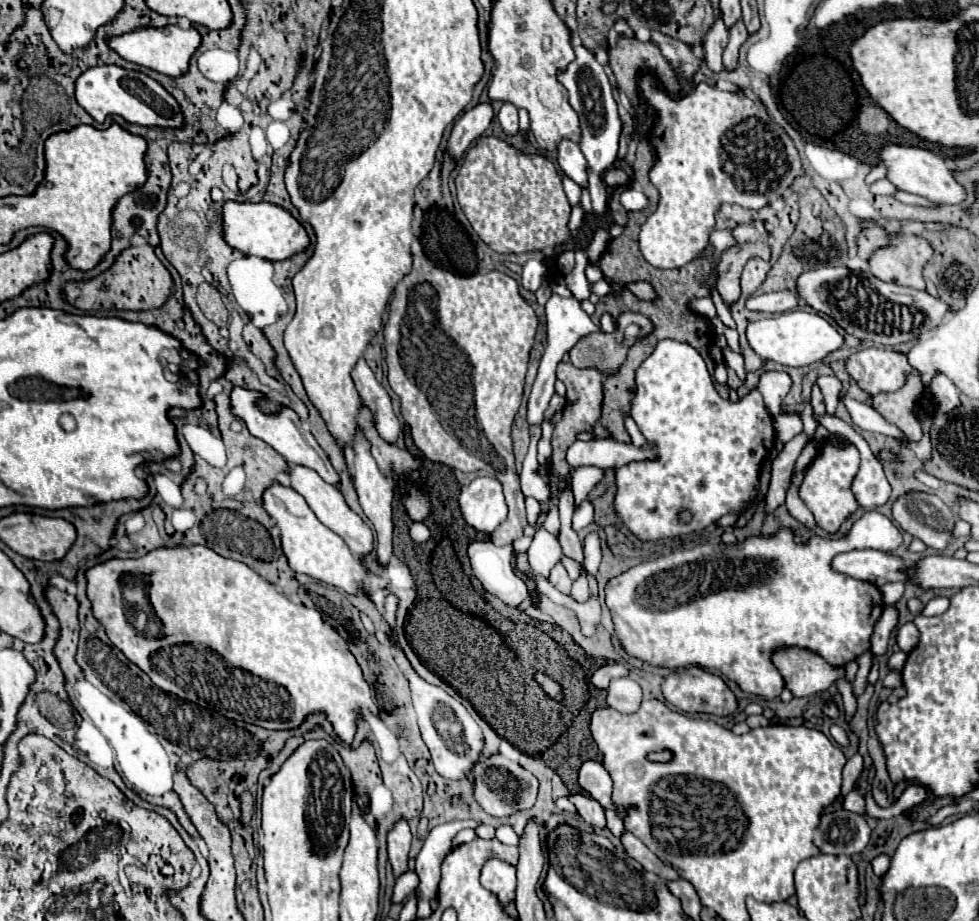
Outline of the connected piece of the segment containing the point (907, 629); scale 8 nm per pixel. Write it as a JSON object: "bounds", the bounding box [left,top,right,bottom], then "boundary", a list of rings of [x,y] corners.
{"bounds":[897,622,919,652],"boundary":[[[907,622],[907,624],[899,626],[899,630],[897,630],[897,646],[903,652],[911,652],[917,642],[919,642],[919,630],[917,630],[917,626],[913,622]]]}

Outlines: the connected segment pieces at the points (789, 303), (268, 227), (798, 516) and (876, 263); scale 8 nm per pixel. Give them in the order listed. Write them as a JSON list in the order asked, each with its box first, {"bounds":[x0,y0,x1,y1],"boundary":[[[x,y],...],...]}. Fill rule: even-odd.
[{"bounds":[747,292,799,312],"boundary":[[[773,292],[773,294],[759,294],[759,296],[751,296],[747,300],[747,310],[751,312],[789,312],[795,310],[799,306],[799,300],[793,292]]]},{"bounds":[223,200,309,260],"boundary":[[[227,200],[223,204],[223,240],[241,250],[265,260],[285,260],[295,252],[305,250],[309,244],[305,228],[281,206],[269,202],[237,202]]]},{"bounds":[785,472,815,530],"boundary":[[[799,472],[799,474],[795,476],[795,480],[793,480],[791,488],[787,490],[787,500],[785,500],[785,506],[787,506],[789,514],[791,514],[797,522],[801,522],[805,528],[813,530],[813,528],[815,528],[815,518],[813,518],[813,514],[809,512],[809,508],[801,502],[801,498],[799,498],[799,494],[797,494],[797,486],[799,486],[801,478],[803,478],[803,472]]]},{"bounds":[869,234,931,290],"boundary":[[[889,234],[889,244],[877,248],[869,258],[869,272],[885,282],[925,290],[923,268],[931,258],[929,240],[915,234]]]}]

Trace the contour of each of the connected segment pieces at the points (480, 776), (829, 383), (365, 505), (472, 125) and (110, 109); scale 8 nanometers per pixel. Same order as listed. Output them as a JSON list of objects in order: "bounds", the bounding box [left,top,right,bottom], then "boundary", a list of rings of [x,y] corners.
[{"bounds":[473,754,539,818],"boundary":[[[493,754],[487,758],[481,758],[479,762],[475,762],[475,782],[473,782],[473,790],[475,790],[475,800],[479,802],[479,806],[485,812],[491,812],[491,816],[495,818],[503,818],[503,816],[511,816],[517,810],[529,810],[535,804],[537,798],[537,788],[539,788],[539,780],[525,770],[521,764],[505,758],[503,754]]]},{"bounds":[817,374,841,414],"boundary":[[[831,374],[831,376],[819,376],[817,384],[823,390],[825,404],[827,404],[827,414],[833,414],[835,406],[839,402],[839,394],[841,394],[841,380],[835,374]]]},{"bounds":[353,434,393,546],"boundary":[[[357,434],[355,438],[355,472],[353,486],[365,516],[375,526],[377,546],[389,546],[393,536],[393,482],[383,476],[369,452],[369,442]]]},{"bounds":[447,102,493,158],"boundary":[[[479,102],[471,110],[465,110],[463,116],[455,122],[447,152],[455,158],[461,158],[463,152],[489,128],[489,122],[493,118],[493,106],[491,102]]]},{"bounds":[75,66,183,128],"boundary":[[[93,66],[87,68],[75,80],[75,98],[87,114],[91,114],[97,122],[119,114],[131,124],[141,126],[161,126],[161,128],[179,128],[183,126],[183,114],[175,98],[153,78],[147,74],[125,70],[119,66]]]}]

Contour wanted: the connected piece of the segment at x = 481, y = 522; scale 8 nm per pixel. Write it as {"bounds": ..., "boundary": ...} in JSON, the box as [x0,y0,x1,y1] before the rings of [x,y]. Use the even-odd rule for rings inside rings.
{"bounds":[459,478,507,534],"boundary":[[[475,478],[461,490],[459,506],[465,522],[485,534],[491,534],[507,516],[501,482],[497,478]]]}

